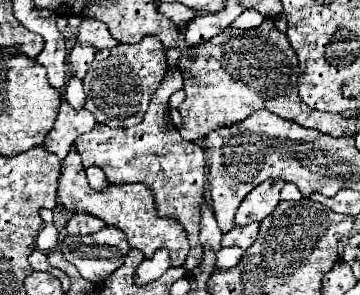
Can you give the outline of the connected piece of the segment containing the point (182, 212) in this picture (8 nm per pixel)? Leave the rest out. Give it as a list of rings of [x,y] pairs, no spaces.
[[[168,70],[158,90],[152,94],[150,106],[144,120],[132,128],[112,130],[106,124],[96,124],[88,134],[82,134],[74,144],[82,158],[84,168],[98,166],[104,170],[110,184],[144,184],[154,194],[156,212],[162,218],[174,218],[188,234],[190,252],[184,262],[186,270],[194,270],[202,262],[202,244],[198,240],[200,230],[200,206],[206,202],[206,158],[204,148],[196,142],[188,142],[180,136],[178,128],[172,124],[168,111],[168,98],[182,88],[182,74],[178,70]]]

